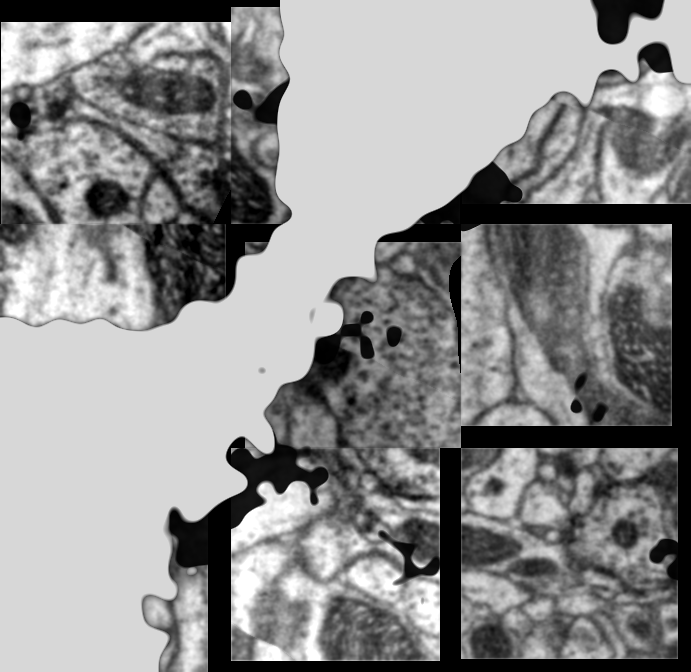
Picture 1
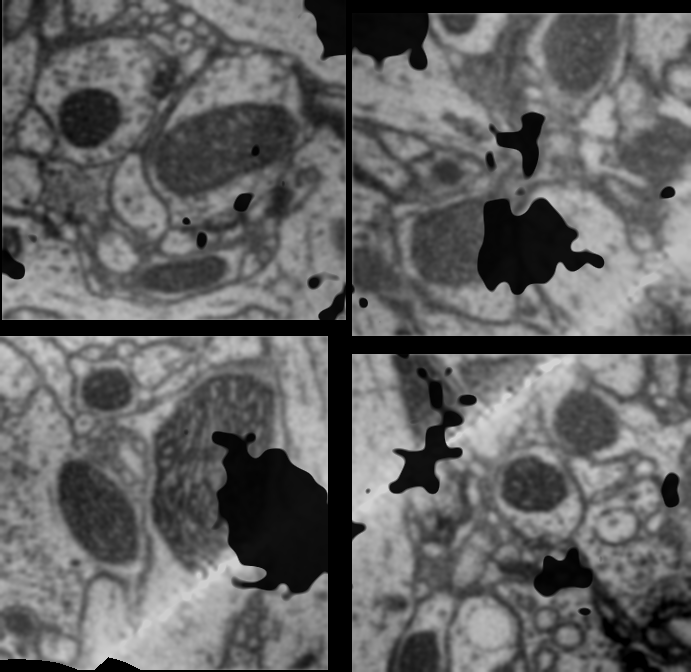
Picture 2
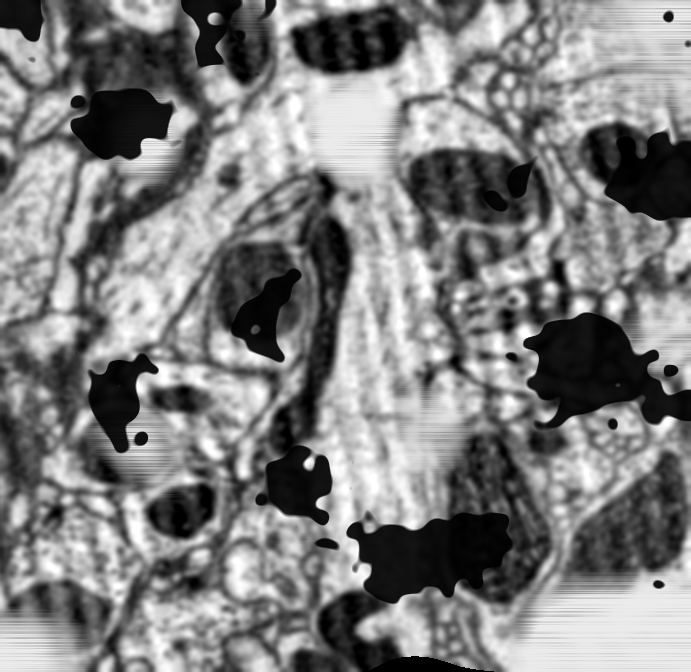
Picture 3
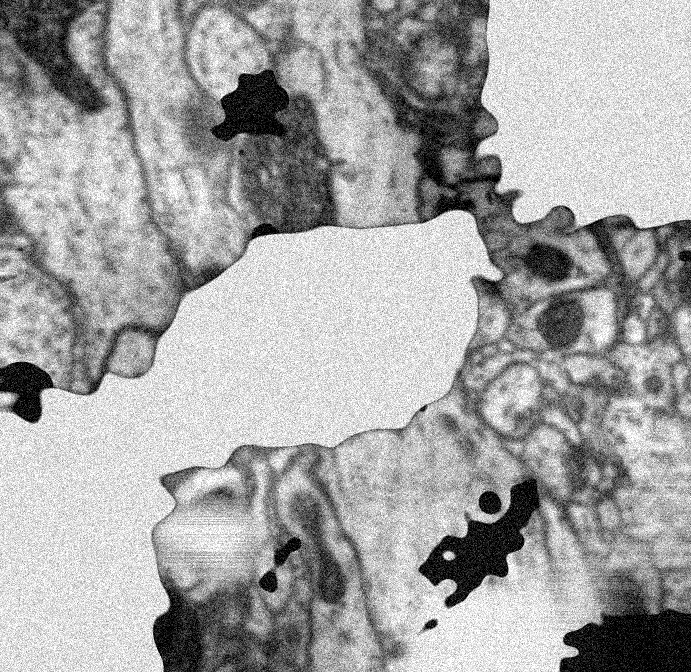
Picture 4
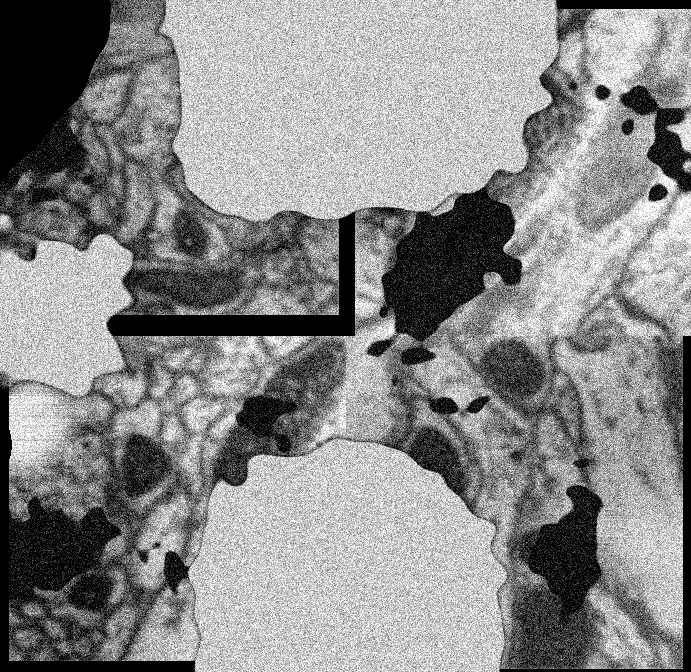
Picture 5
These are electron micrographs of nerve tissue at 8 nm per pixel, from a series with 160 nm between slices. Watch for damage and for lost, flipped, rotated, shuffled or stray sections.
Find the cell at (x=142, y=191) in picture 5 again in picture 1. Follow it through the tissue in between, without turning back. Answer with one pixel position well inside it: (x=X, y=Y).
(x=541, y=507)

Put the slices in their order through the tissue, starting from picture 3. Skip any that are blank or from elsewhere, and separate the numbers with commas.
3, 2, 1, 5, 4

